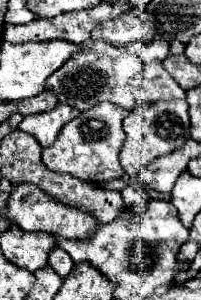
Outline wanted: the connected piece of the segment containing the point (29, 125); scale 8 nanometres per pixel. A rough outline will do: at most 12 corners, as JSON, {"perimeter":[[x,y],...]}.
{"perimeter":[[59,104],[51,112],[25,116],[19,128],[43,148],[61,128],[77,118],[73,106]]}

